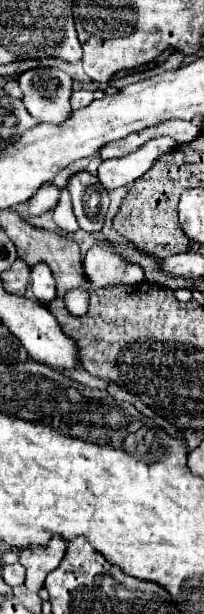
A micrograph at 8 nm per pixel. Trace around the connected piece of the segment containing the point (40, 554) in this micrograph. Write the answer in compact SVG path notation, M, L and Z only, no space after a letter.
M54 537L48 547L28 547L20 553L20 565L26 569L26 589L38 593L44 587L46 575L56 569L64 557L66 541L62 537Z

